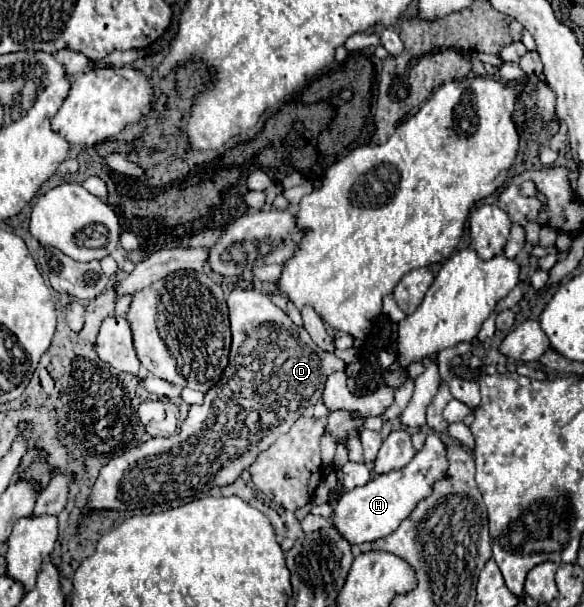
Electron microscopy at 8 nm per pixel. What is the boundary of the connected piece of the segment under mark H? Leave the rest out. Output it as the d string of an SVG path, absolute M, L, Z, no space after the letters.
M435 433L427 435L423 449L415 453L415 457L409 465L405 465L403 469L397 469L397 471L375 475L367 485L355 487L355 489L343 493L341 499L337 501L335 513L333 513L335 527L353 545L387 537L401 525L403 519L407 519L411 515L411 511L417 507L419 501L423 501L425 497L429 497L433 493L433 485L447 475L447 467L449 467L449 461L447 461L445 443Z

